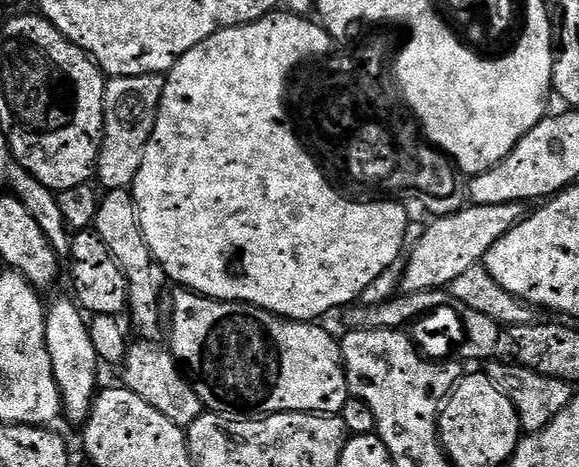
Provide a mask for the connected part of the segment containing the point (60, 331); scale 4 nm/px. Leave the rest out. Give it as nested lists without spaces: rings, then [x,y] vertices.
[[[72,299],[57,300],[53,305],[51,303],[48,305],[45,313],[45,342],[47,354],[51,358],[51,370],[61,391],[64,419],[69,419],[77,426],[84,425],[89,419],[89,409],[93,406],[93,398],[99,388],[99,383],[97,384],[99,361],[95,346],[91,342],[86,317]]]

